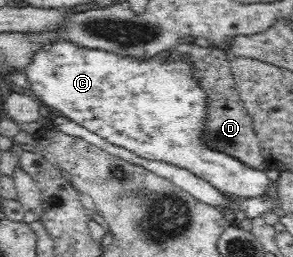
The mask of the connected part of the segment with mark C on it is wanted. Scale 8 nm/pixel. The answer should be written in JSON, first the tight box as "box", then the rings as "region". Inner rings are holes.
{"box":[24,40,272,198],"region":[[[61,40],[48,43],[47,46],[42,47],[42,50],[37,51],[31,63],[24,69],[24,73],[33,91],[32,95],[40,104],[56,109],[59,115],[69,118],[107,142],[151,161],[166,161],[186,168],[191,174],[208,181],[227,196],[253,198],[266,194],[272,181],[265,171],[252,169],[231,158],[231,155],[214,151],[206,147],[202,141],[205,94],[203,88],[191,76],[191,68],[185,61],[187,58],[163,62],[161,54],[146,59],[131,58],[131,56],[127,58],[103,50],[75,46],[71,42]]]}

